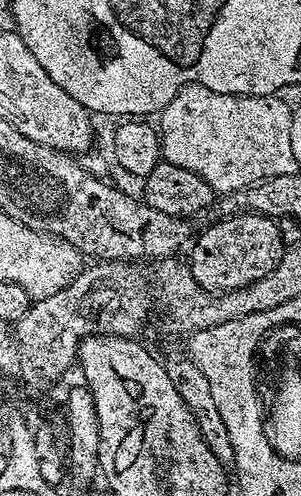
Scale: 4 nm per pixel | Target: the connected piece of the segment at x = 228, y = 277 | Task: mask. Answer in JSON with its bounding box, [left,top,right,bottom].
[191,214,285,290]

